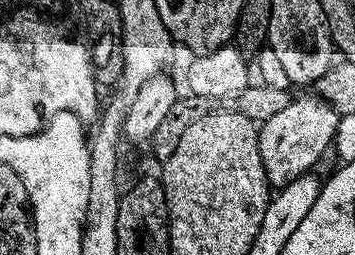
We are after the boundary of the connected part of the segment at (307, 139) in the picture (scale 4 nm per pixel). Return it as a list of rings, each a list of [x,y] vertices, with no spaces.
[[[310,93],[304,99],[293,98],[291,102],[280,109],[280,113],[275,113],[273,117],[268,117],[258,129],[258,144],[260,145],[260,161],[266,170],[266,178],[275,188],[288,186],[292,181],[296,181],[300,176],[313,172],[318,162],[322,159],[322,154],[331,150],[334,142],[334,134],[337,131],[339,116],[332,105],[328,105],[323,99],[319,99],[317,94]]]

